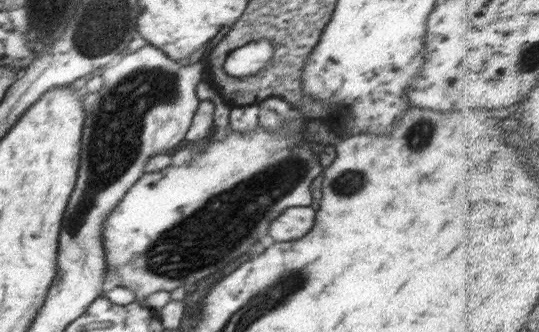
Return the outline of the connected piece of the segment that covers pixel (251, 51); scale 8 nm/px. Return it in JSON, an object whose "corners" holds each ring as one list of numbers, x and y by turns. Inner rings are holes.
{"corners":[[252,41,228,54,224,71,231,76,250,76,268,65,274,53,272,41]]}

